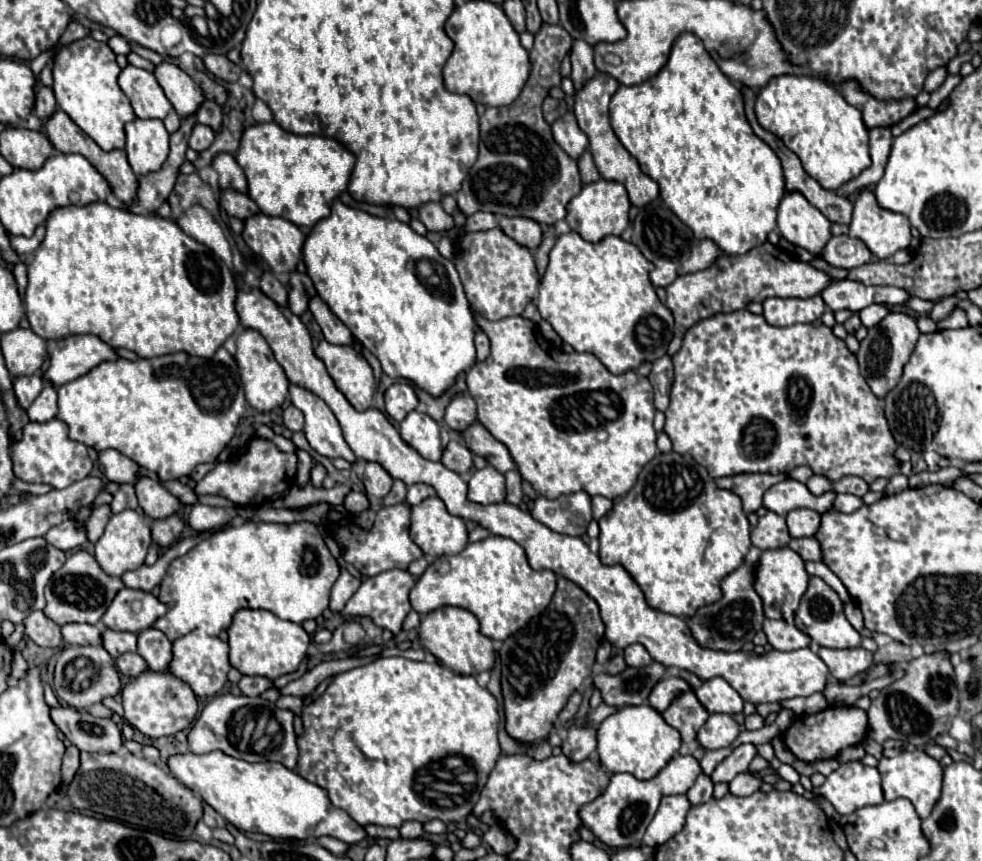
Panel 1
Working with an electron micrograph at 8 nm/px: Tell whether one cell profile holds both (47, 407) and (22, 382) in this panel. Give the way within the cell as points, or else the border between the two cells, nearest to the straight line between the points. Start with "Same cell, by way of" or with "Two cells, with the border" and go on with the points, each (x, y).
Two cells, with the border (26, 409), (29, 408), (29, 406), (31, 406), (31, 404), (33, 404), (33, 402), (39, 397), (39, 394), (43, 391), (43, 388), (47, 384)

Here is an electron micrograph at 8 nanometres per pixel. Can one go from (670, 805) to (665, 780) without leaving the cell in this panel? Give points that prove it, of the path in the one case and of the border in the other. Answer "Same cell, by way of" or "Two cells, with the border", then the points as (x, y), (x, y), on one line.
Two cells, with the border (642, 845), (641, 840), (649, 824), (653, 821), (661, 800), (668, 795), (686, 794)

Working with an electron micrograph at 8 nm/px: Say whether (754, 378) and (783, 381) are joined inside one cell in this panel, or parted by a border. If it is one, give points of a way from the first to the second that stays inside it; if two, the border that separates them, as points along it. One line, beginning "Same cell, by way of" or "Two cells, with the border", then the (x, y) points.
Same cell, by way of (769, 382)

